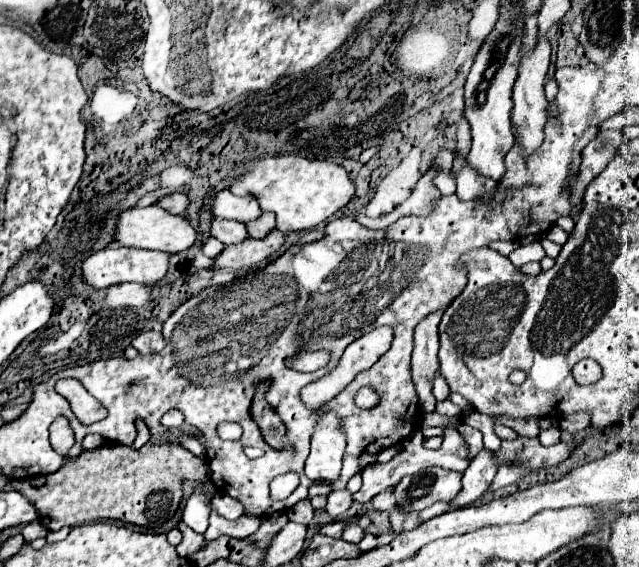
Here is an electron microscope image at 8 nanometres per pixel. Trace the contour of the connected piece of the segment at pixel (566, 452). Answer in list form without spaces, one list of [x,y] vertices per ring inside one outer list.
[[[519,434],[513,440],[503,440],[501,450],[497,450],[501,462],[507,458],[517,458],[523,462],[523,466],[527,470],[539,470],[539,468],[547,468],[553,466],[561,460],[565,460],[571,453],[570,446],[559,442],[552,447],[544,447],[539,444],[537,438],[529,438]]]

